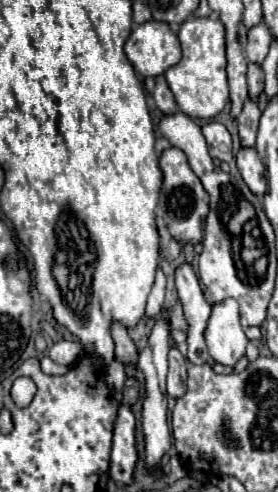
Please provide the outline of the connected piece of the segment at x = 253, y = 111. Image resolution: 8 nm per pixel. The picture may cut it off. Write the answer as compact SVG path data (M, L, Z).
M247 100L241 116L237 118L237 122L239 122L239 138L241 138L241 146L243 148L251 148L255 144L255 136L257 136L257 128L259 128L259 118L261 118L259 106L253 104L251 100Z

